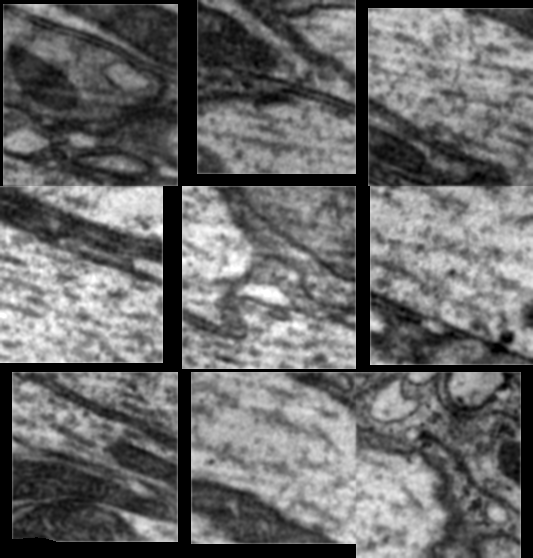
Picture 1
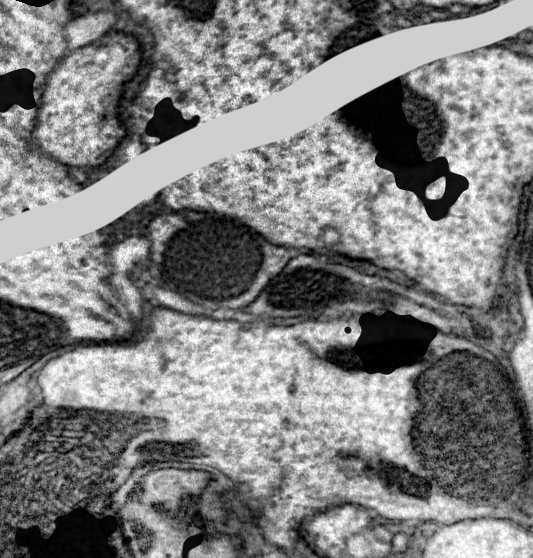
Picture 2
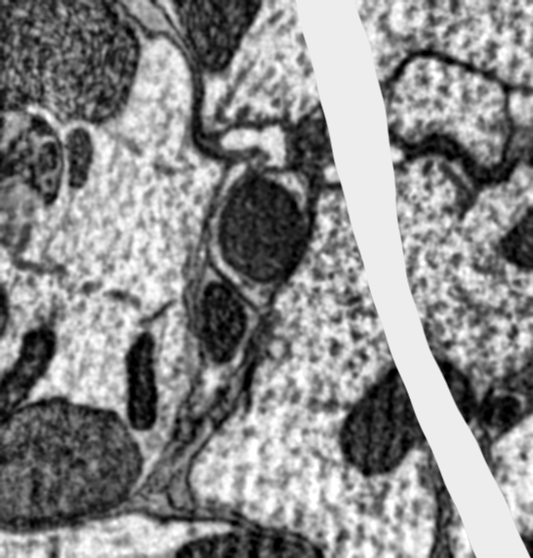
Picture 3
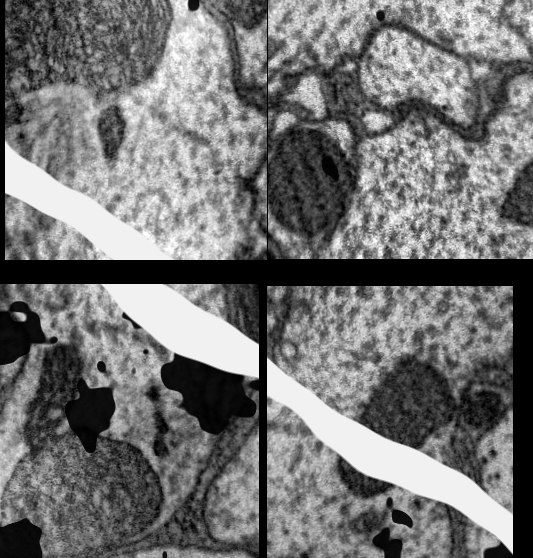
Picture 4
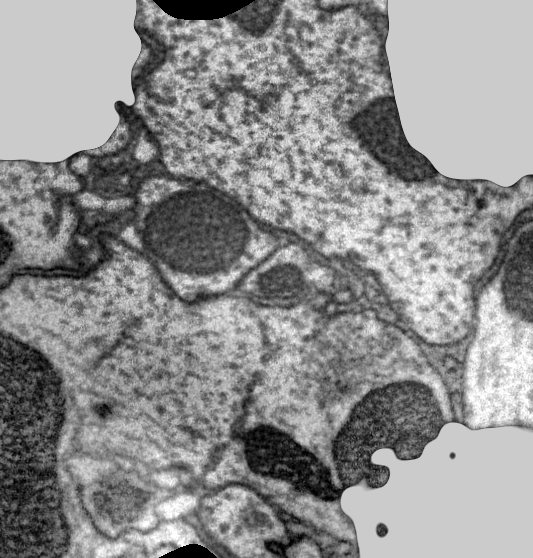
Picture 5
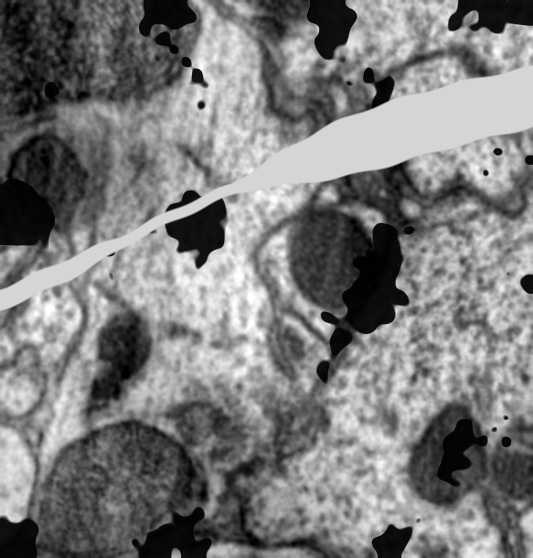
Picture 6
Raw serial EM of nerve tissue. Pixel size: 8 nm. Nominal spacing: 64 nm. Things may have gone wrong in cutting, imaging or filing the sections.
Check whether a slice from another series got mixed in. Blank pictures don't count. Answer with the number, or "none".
1

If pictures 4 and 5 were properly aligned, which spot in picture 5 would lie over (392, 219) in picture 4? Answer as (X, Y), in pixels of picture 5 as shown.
(251, 151)

